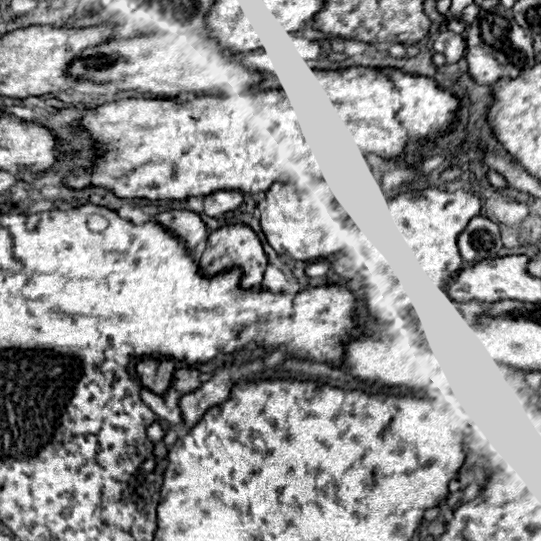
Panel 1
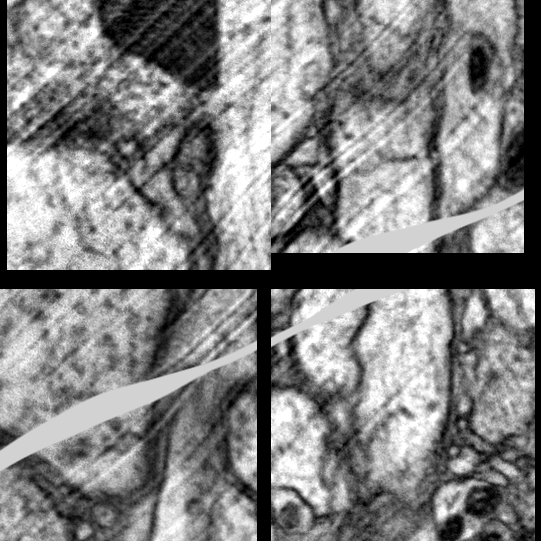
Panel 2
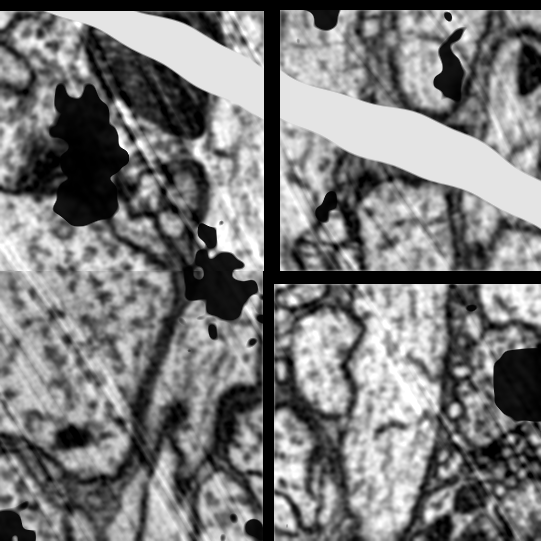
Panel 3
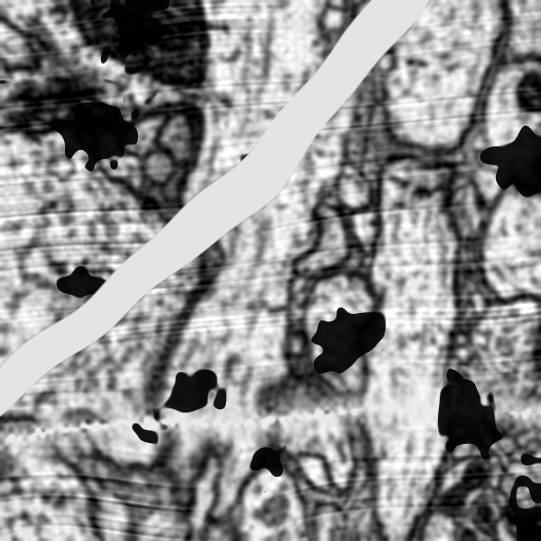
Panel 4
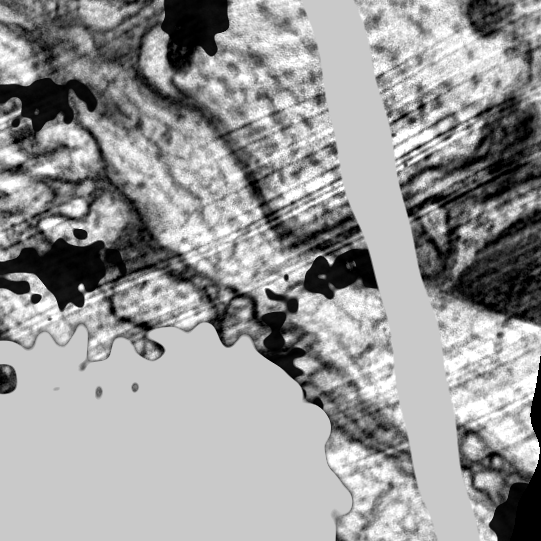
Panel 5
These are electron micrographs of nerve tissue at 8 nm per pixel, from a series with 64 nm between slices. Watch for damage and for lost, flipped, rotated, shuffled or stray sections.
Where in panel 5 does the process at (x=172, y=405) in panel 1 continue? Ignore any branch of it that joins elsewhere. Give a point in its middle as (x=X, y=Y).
(x=434, y=217)

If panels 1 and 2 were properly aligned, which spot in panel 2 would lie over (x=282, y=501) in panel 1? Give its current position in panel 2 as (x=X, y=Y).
(x=44, y=301)

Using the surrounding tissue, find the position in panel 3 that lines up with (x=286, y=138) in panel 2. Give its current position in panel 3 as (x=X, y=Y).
(x=307, y=214)

